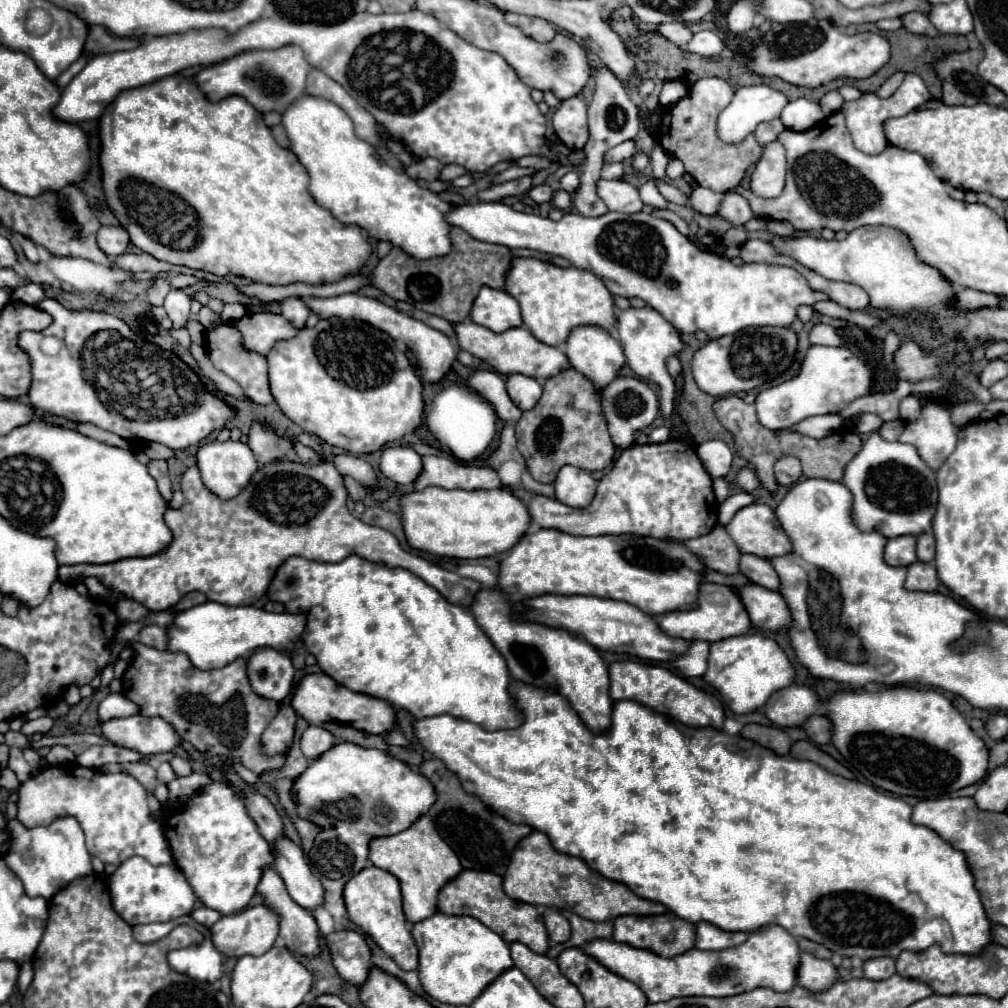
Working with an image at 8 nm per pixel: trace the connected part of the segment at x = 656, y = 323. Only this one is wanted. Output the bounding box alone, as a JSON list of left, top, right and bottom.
[615,307,683,419]

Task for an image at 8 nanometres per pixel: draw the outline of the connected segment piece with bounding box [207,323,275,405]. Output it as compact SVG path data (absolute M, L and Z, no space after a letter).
M223 323L221 327L217 329L211 329L207 333L207 339L209 339L209 357L215 365L215 369L223 371L225 375L229 375L231 379L235 379L247 393L247 397L253 401L253 403L259 403L259 405L269 405L273 403L273 395L269 391L269 379L267 379L267 359L263 355L257 355L257 353L251 353L251 351L245 351L243 349L243 341L241 341L241 333L231 325L231 323Z

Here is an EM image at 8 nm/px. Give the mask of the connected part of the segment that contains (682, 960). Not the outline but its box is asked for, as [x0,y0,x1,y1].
[583,925,801,1003]

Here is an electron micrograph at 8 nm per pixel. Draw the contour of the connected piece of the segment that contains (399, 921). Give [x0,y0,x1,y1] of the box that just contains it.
[343,867,417,969]

